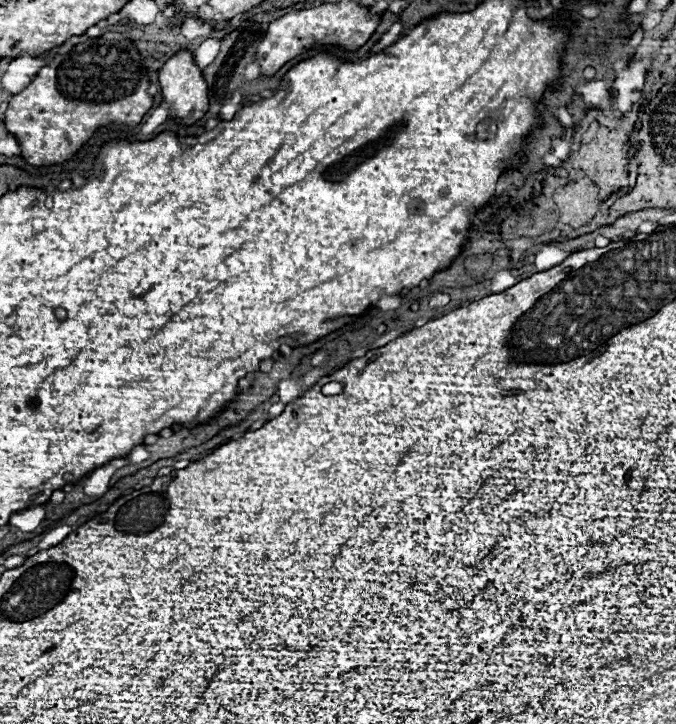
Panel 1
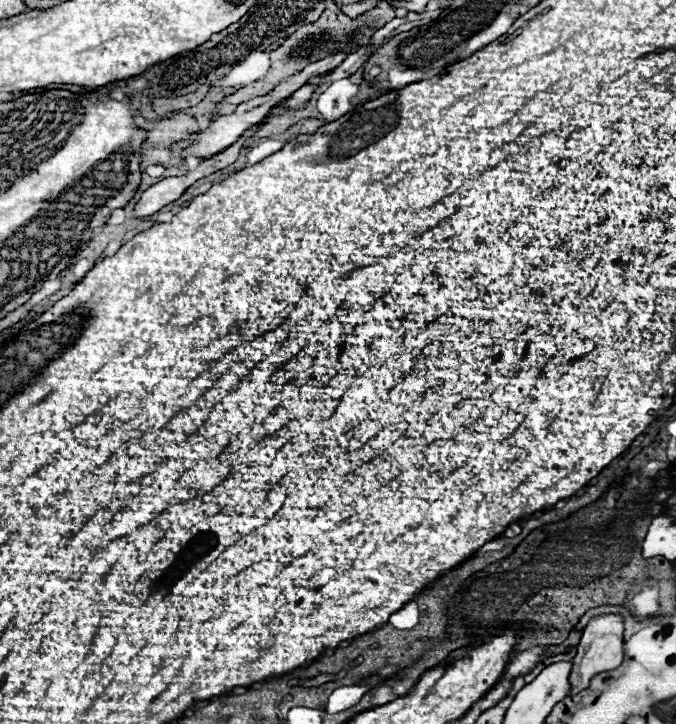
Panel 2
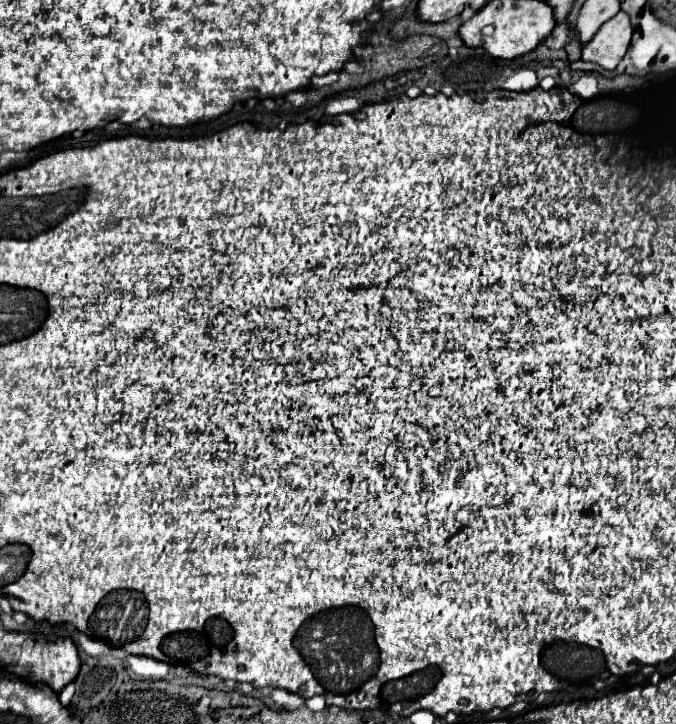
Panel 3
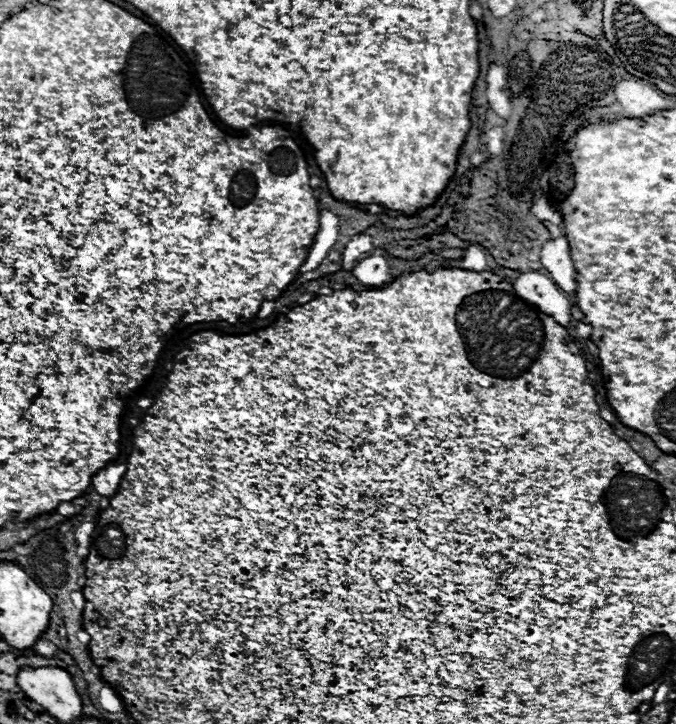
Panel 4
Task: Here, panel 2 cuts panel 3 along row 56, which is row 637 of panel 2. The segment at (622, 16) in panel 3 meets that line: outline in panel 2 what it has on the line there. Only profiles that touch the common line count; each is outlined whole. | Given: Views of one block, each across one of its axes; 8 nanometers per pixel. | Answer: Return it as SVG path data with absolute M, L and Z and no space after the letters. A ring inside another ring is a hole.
M606 614L606 616L598 616L594 620L590 620L586 630L582 632L578 652L572 658L572 672L570 672L570 686L572 688L570 688L568 696L574 696L574 694L586 690L592 676L600 674L600 672L606 672L606 670L614 670L622 664L622 644L624 644L622 632L624 632L622 616Z

